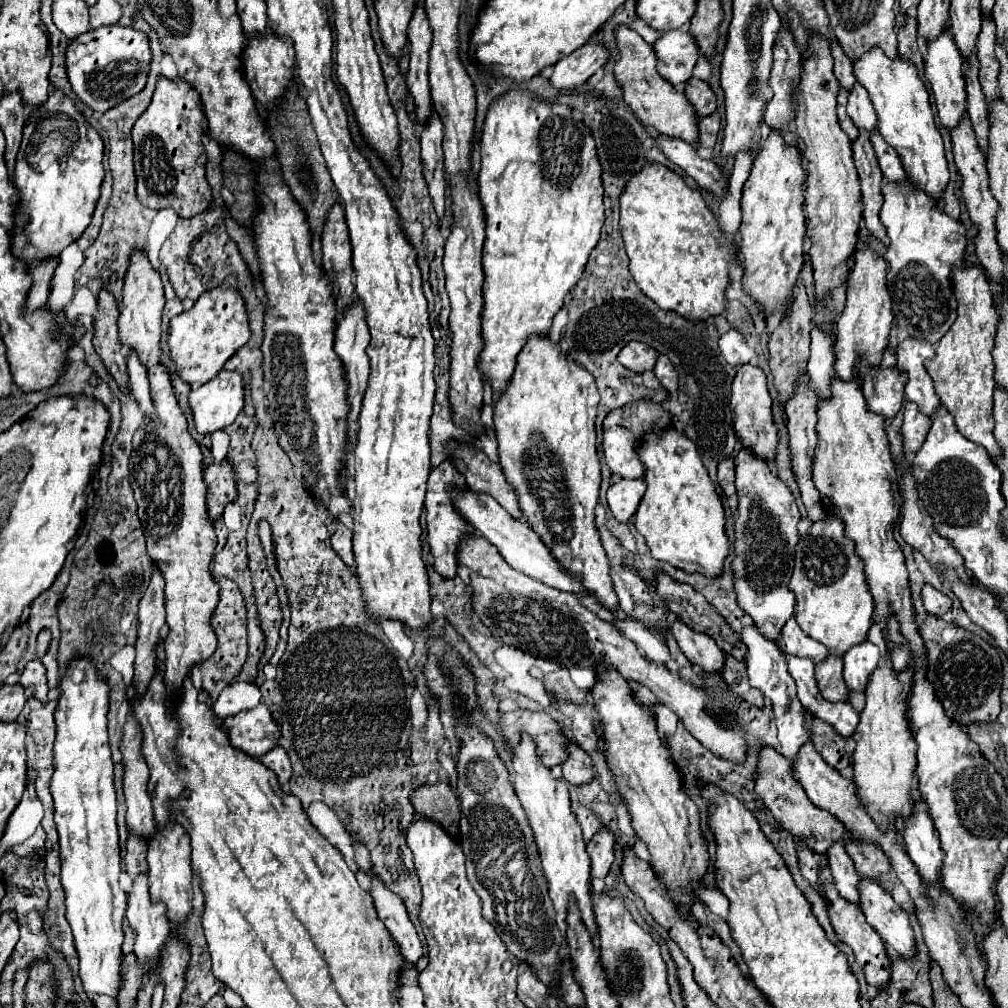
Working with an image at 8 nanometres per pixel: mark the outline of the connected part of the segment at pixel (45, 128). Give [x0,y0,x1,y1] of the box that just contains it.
[13,88,103,310]

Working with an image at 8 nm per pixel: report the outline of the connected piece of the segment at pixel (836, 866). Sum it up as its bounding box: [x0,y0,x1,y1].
[827,844,859,904]

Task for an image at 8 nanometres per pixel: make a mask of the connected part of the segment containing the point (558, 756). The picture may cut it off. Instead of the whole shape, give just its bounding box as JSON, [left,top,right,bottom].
[501,710,569,768]

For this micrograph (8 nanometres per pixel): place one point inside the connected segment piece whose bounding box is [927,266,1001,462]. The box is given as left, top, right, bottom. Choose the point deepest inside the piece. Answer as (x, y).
(962, 371)

